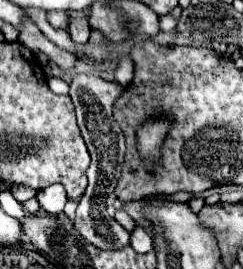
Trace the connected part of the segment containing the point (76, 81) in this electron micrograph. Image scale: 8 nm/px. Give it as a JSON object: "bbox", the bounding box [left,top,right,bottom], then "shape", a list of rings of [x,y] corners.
{"bbox":[70,73,130,249],"shape":[[[76,73],[70,83],[70,97],[76,107],[76,117],[78,117],[78,127],[82,131],[84,143],[88,147],[88,153],[92,157],[92,165],[88,169],[88,189],[78,201],[76,209],[76,219],[74,225],[78,233],[94,247],[100,249],[122,249],[130,245],[130,235],[128,231],[116,223],[108,211],[106,211],[106,197],[110,189],[116,187],[120,179],[120,167],[124,161],[124,135],[118,123],[112,119],[112,103],[116,97],[124,91],[122,85],[104,81],[102,77],[94,73]]]}

